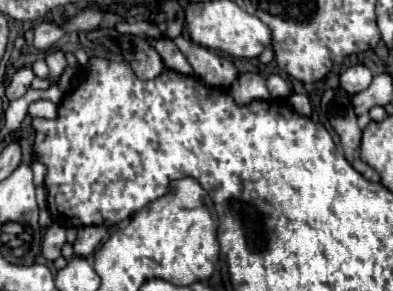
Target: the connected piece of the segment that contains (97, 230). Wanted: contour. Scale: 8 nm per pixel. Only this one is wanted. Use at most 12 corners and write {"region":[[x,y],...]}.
{"region":[[80,227],[74,255],[90,257],[106,235],[104,227]]}

